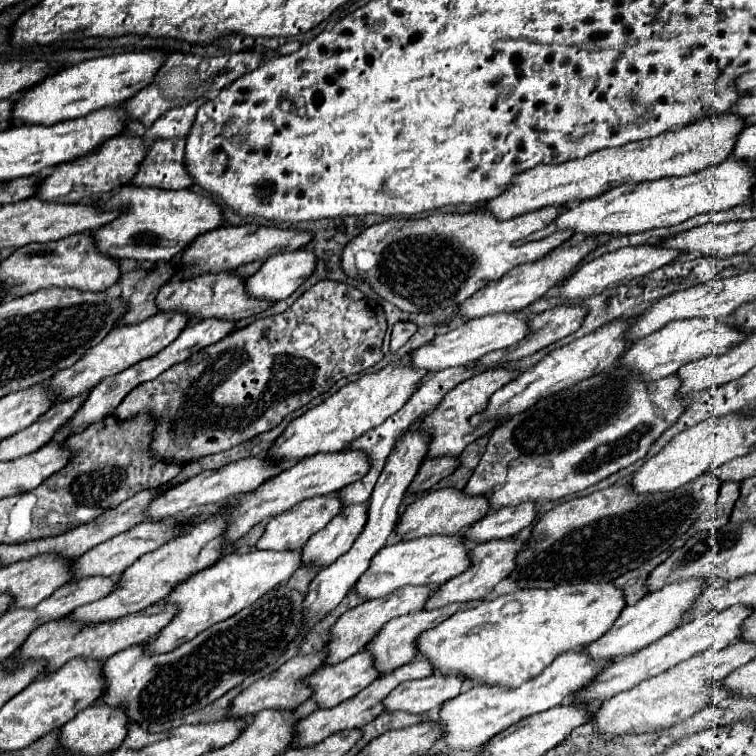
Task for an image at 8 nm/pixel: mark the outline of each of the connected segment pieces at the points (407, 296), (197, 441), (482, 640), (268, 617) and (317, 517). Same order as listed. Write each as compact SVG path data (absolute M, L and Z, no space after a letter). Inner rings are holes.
M549 206L549 208L535 210L535 212L525 212L521 216L509 218L509 220L497 220L491 212L485 212L485 210L483 212L471 210L471 212L463 212L463 214L453 214L453 212L451 214L437 214L437 216L433 214L433 216L419 218L419 220L387 220L383 224L369 226L365 232L361 232L361 236L357 236L357 240L349 242L349 248L345 248L345 252L343 252L343 268L349 276L353 276L357 280L367 280L381 298L385 298L387 302L395 304L397 308L401 308L405 312L443 310L447 306L457 306L457 304L465 302L477 290L481 290L485 284L489 284L491 280L499 280L511 268L525 264L525 262L533 262L537 258L543 258L553 248L557 248L565 240L569 240L575 232L557 230L551 236L545 236L537 242L525 242L521 246L513 244L513 242L519 242L541 228L547 228L549 224L553 224L553 220L561 212L563 212L561 206ZM359 250L371 250L381 262L379 268L373 268L369 272L357 270L355 268L355 254Z
M321 280L309 288L291 308L283 314L259 318L245 328L235 330L225 340L203 348L189 360L179 362L159 374L155 380L133 388L117 406L117 418L133 418L137 412L151 412L157 420L155 438L151 444L153 456L169 462L191 462L207 454L229 450L237 444L251 440L253 436L267 432L283 422L283 418L297 408L303 408L313 398L325 394L337 380L351 374L359 374L383 358L381 344L387 332L387 320L383 308L373 304L361 290L343 282ZM301 322L319 328L319 340L303 352L297 352L291 344L291 332Z
M613 582L561 584L549 590L519 590L495 600L483 600L477 608L461 610L437 628L423 632L417 642L419 656L431 660L437 672L455 672L483 684L517 688L537 676L553 656L575 652L601 638L625 608L625 594ZM517 600L521 610L503 616L501 608Z
M277 586L275 590L269 590L259 600L255 600L251 606L243 608L239 614L231 616L229 620L213 624L213 628L207 628L205 632L185 642L183 646L175 648L173 652L147 654L143 644L137 644L137 646L125 648L123 652L113 654L111 658L105 660L105 666L103 666L103 674L109 686L101 700L107 702L109 706L125 708L129 714L129 720L137 724L143 724L145 720L147 724L155 724L155 722L163 724L167 720L183 718L191 712L205 708L207 704L227 694L231 688L239 686L247 676L265 670L269 664L273 664L285 654L287 646L301 636L301 624L305 614L303 598L305 596L301 592L289 586Z
M327 494L327 496L315 496L309 498L305 502L299 502L297 506L293 506L291 510L271 518L265 526L265 534L261 536L257 548L259 550L299 550L307 544L307 540L317 534L319 530L323 530L343 508L341 498L337 498L337 494Z

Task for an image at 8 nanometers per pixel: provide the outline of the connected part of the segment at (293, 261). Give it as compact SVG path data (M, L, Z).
M309 250L281 252L267 258L261 270L247 280L247 292L255 298L285 300L291 296L315 270L317 258Z

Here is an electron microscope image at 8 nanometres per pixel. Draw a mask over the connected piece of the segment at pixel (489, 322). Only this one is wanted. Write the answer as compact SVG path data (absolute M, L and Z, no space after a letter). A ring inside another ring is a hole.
M497 312L497 314L489 314L489 316L481 316L477 320L469 320L463 326L449 330L447 334L437 336L435 340L431 340L429 344L417 348L411 352L413 356L413 366L415 368L425 368L429 372L437 372L437 370L445 370L445 368L453 368L453 366L465 366L465 364L473 364L475 360L479 360L481 356L485 356L487 352L493 350L501 350L501 348L509 348L513 344L517 344L519 340L523 340L529 334L529 322L519 318L517 312Z

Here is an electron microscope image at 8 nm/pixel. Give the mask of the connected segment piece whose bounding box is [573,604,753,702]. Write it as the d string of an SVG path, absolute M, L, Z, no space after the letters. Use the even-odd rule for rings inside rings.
M731 606L723 612L707 612L705 616L699 616L699 618L693 618L691 622L675 628L673 632L669 632L667 636L663 636L661 640L649 644L647 648L631 654L631 656L625 656L617 662L613 662L611 666L605 668L605 672L601 672L601 676L597 676L597 682L593 682L589 688L583 688L573 700L575 702L601 702L601 700L607 700L609 696L617 694L617 692L623 692L623 690L629 690L637 684L641 684L643 680L647 678L653 678L661 672L667 672L669 668L681 664L683 660L689 660L691 656L707 650L709 646L713 646L715 650L723 650L727 648L729 644L733 644L739 636L741 636L741 628L743 628L743 622L753 614L753 608L749 606Z

